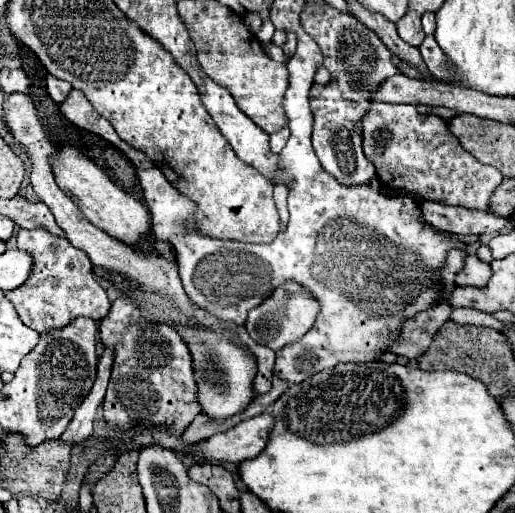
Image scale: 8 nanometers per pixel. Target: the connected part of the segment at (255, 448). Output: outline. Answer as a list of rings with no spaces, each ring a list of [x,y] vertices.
[[[262,412],[250,420],[242,420],[234,428],[222,434],[214,434],[208,440],[196,444],[194,456],[208,460],[224,460],[224,462],[244,462],[256,458],[268,442],[272,432],[272,414]]]

